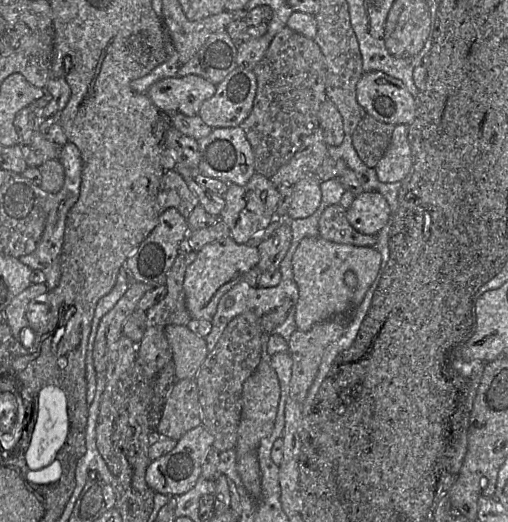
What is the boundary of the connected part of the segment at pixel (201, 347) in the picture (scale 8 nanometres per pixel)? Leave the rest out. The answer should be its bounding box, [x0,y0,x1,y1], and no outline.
[164,325,209,380]

